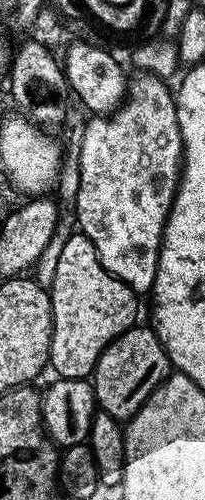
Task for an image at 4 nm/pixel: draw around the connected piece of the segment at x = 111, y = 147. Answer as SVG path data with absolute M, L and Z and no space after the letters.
M136 73L127 83L126 97L106 116L86 119L81 143L80 187L75 216L78 229L97 248L97 256L114 278L122 280L136 296L150 291L155 284L163 225L171 211L179 175L183 169L183 137L177 120L175 94L164 79L149 73Z

